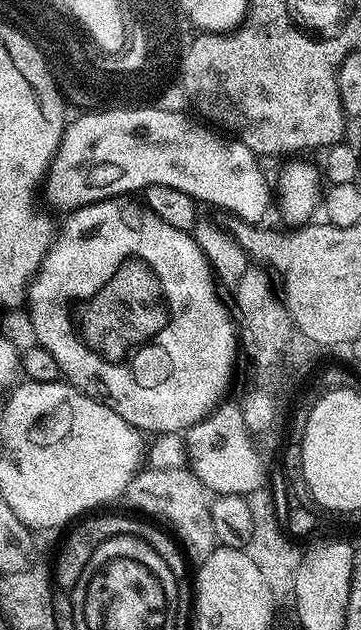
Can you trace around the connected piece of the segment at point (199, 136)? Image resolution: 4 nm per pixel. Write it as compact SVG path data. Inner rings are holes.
M145 106L119 112L119 115L105 115L101 109L95 109L92 115L83 115L72 123L70 120L63 128L59 147L46 170L41 195L43 193L47 198L49 206L62 213L70 213L78 207L99 203L102 199L127 197L153 185L165 185L189 193L200 204L212 203L215 207L224 207L237 220L243 219L252 225L262 224L267 210L273 207L273 189L269 183L267 185L267 179L259 168L260 160L244 143L224 137L198 118L190 119L181 112L179 109L162 111Z

